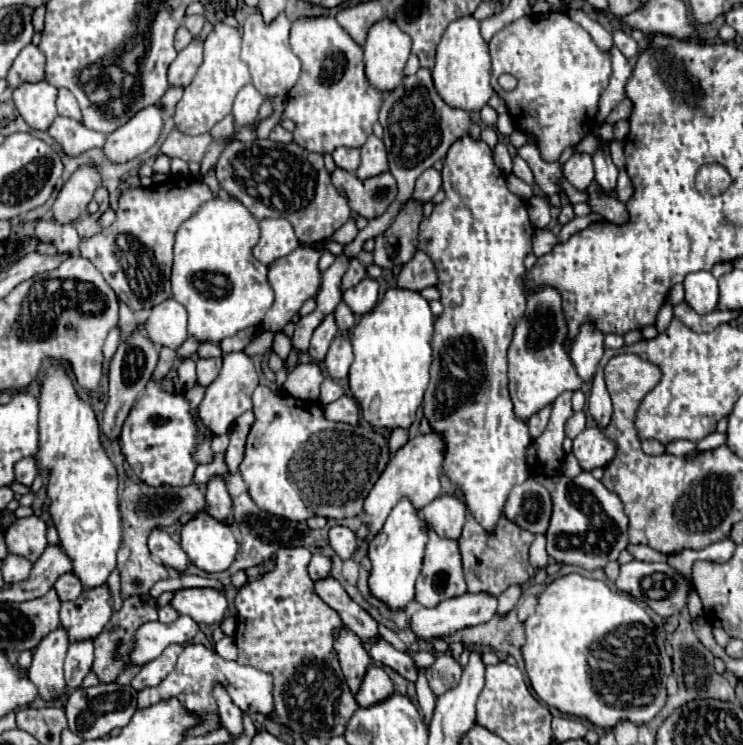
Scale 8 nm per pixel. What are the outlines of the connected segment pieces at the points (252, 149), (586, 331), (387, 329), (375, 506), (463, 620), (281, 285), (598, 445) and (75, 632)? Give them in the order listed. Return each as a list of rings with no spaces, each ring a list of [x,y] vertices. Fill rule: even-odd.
[[[232,140],[218,158],[216,176],[218,176],[220,188],[226,190],[228,196],[232,196],[234,200],[242,202],[256,220],[264,220],[264,218],[290,220],[290,224],[294,226],[296,236],[302,244],[312,244],[312,242],[332,236],[350,218],[350,206],[338,194],[338,190],[332,186],[330,174],[324,168],[324,156],[308,152],[300,146],[296,146],[294,142],[278,144],[272,140],[254,140],[254,142]]]
[[[584,324],[570,346],[570,360],[582,382],[590,382],[604,354],[604,334],[592,324]]]
[[[390,288],[382,302],[376,308],[360,318],[352,332],[352,348],[354,348],[354,362],[350,366],[350,392],[362,408],[362,416],[376,428],[410,428],[414,422],[416,410],[422,404],[424,390],[430,382],[430,364],[432,364],[432,338],[434,330],[434,316],[430,312],[428,302],[412,290],[398,290]],[[378,396],[380,406],[376,412],[370,410],[372,400]]]
[[[430,432],[426,436],[416,436],[414,440],[406,442],[388,462],[384,474],[380,474],[376,486],[370,490],[368,498],[364,500],[364,510],[368,516],[368,536],[366,542],[370,542],[380,528],[384,526],[390,510],[402,500],[408,498],[412,502],[412,506],[420,512],[426,504],[430,504],[438,494],[440,494],[440,468],[442,468],[442,460],[444,460],[444,440],[440,438],[440,434]]]
[[[462,594],[460,598],[450,598],[448,602],[440,602],[436,608],[420,608],[410,616],[410,630],[414,632],[416,638],[420,640],[434,640],[434,638],[444,638],[452,636],[464,628],[478,626],[488,622],[494,612],[496,612],[496,598],[488,598],[488,594]]]
[[[298,246],[292,254],[278,258],[268,266],[268,284],[274,290],[274,304],[266,312],[260,328],[268,332],[282,332],[282,328],[292,320],[292,316],[302,308],[302,304],[312,298],[320,288],[320,270],[318,270],[318,258],[322,256],[320,250]]]
[[[586,428],[574,438],[572,454],[576,456],[582,470],[594,470],[598,466],[606,466],[616,454],[614,442],[610,442],[600,428]]]
[[[108,586],[88,588],[72,600],[64,602],[60,610],[60,626],[68,632],[70,642],[94,640],[106,626],[110,612],[110,592]]]

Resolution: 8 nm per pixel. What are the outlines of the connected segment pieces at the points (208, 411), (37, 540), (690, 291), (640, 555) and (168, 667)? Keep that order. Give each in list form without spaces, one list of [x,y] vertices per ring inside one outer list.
[[[232,352],[224,356],[224,366],[218,374],[218,378],[206,388],[206,394],[198,406],[198,416],[202,424],[212,432],[212,434],[228,434],[234,420],[244,414],[246,410],[252,410],[252,392],[258,386],[258,374],[254,370],[252,360],[244,352]]]
[[[38,516],[18,518],[4,532],[4,540],[10,554],[18,554],[28,558],[30,562],[36,562],[44,552],[44,548],[48,546],[46,524]]]
[[[694,272],[684,280],[686,302],[698,314],[710,314],[718,306],[718,280],[710,272]]]
[[[630,544],[626,550],[634,556],[634,560],[642,560],[642,562],[666,562],[666,556],[656,552],[656,550],[652,550],[650,546],[634,546],[634,544]]]
[[[180,644],[168,646],[156,660],[148,662],[148,664],[136,674],[136,678],[132,680],[132,686],[134,686],[136,690],[144,690],[144,688],[148,688],[148,686],[158,686],[158,684],[174,670],[180,652],[182,652],[182,646],[180,646]]]

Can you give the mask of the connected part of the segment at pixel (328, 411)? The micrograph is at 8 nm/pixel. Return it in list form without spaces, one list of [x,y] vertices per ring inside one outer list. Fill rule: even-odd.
[[[340,396],[338,400],[330,404],[320,404],[324,418],[332,422],[346,422],[346,424],[358,424],[358,406],[352,396]]]

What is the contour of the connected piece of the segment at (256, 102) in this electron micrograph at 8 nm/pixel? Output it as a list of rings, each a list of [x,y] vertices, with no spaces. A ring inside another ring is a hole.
[[[244,86],[244,90],[240,90],[240,94],[234,100],[234,108],[232,108],[232,116],[234,116],[234,124],[236,126],[246,126],[250,122],[256,120],[260,104],[262,104],[264,96],[252,86]]]

